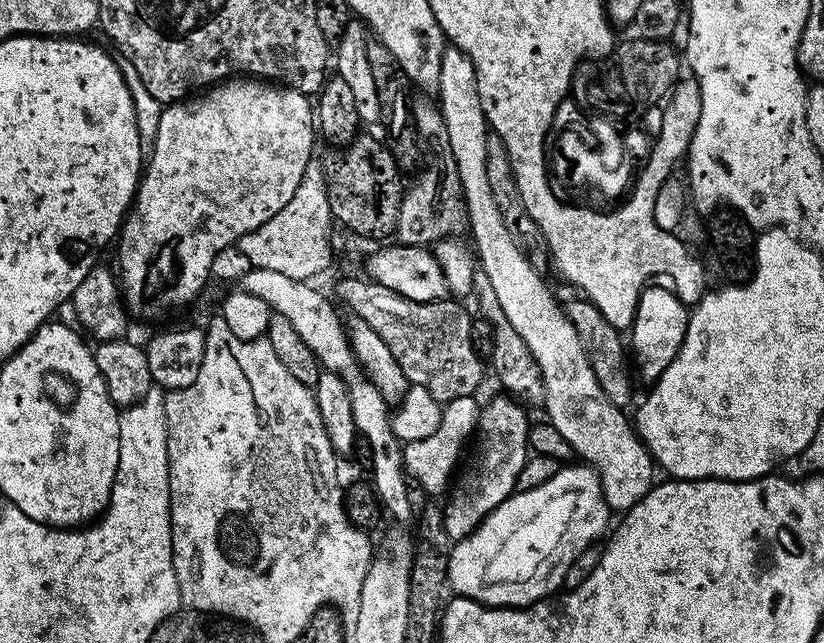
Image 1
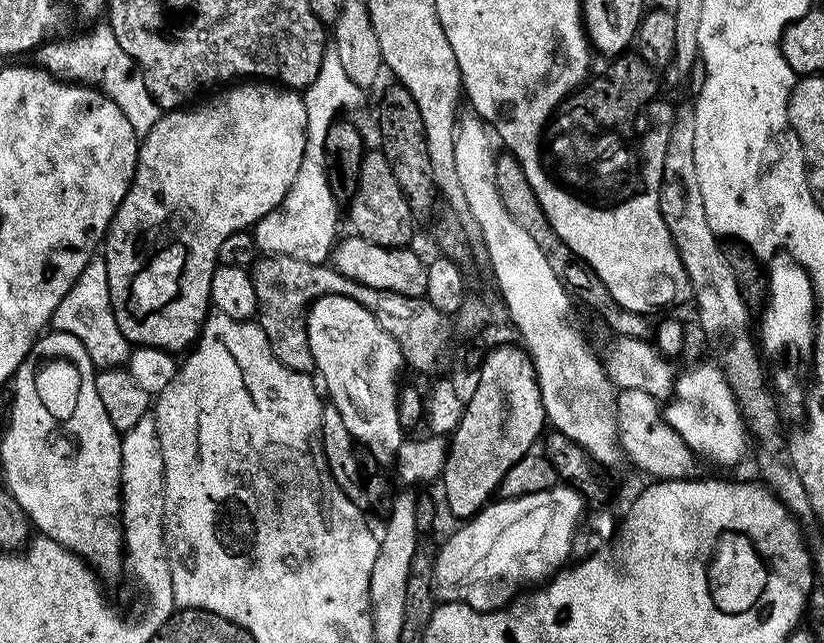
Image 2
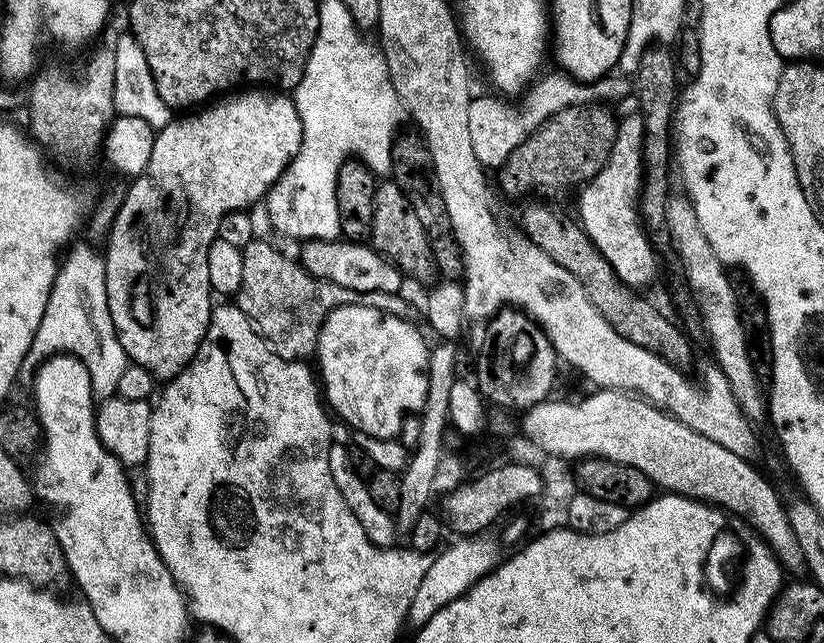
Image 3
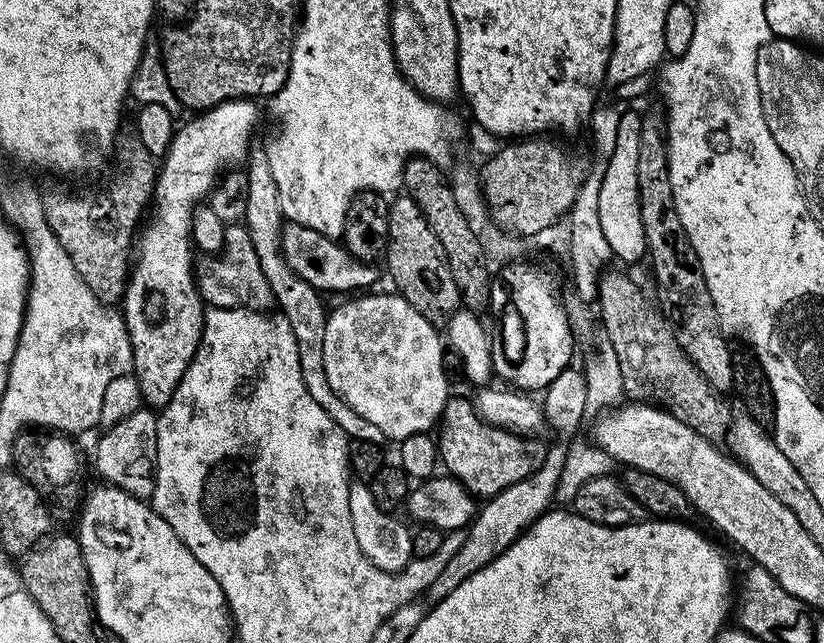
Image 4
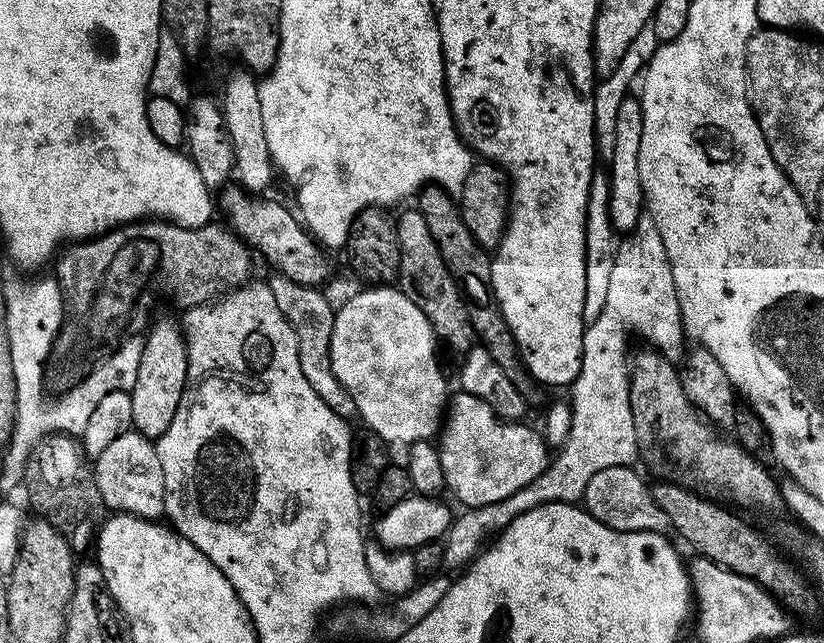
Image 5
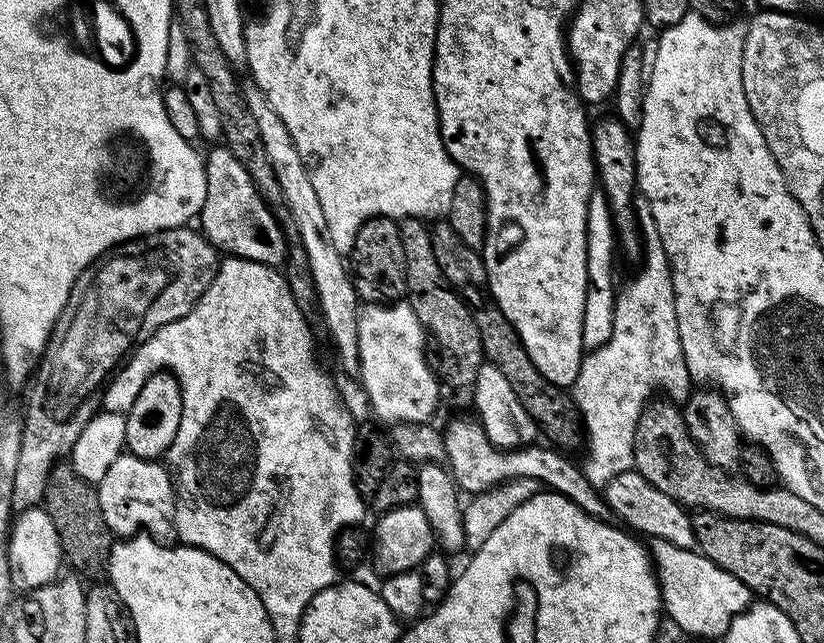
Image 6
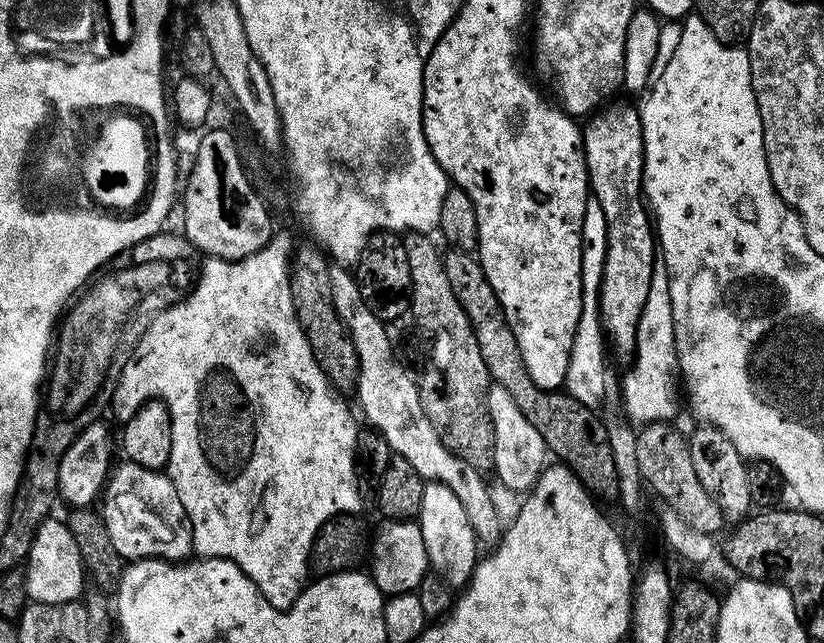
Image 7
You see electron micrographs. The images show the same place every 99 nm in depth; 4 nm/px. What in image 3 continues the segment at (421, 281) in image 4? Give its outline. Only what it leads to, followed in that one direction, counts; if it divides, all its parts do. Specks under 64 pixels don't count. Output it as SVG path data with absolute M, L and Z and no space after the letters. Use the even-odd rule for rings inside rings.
M388 178L386 182L377 183L374 194L374 222L370 237L371 247L383 256L388 257L391 264L396 265L405 277L412 280L431 281L438 269L432 261L432 251L426 230L422 230L422 222L418 222L418 214L414 214L414 206L410 206L408 194L399 188L395 180Z

